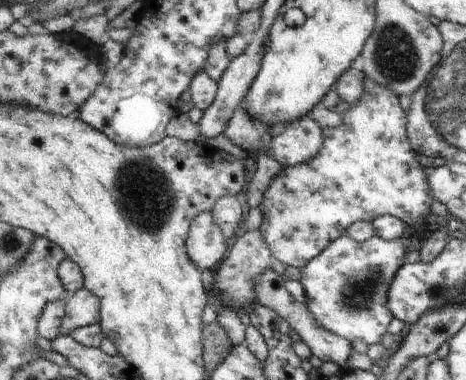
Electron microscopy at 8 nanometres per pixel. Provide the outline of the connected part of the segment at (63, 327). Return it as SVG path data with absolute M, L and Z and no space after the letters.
M87 287L79 288L66 301L63 321L57 327L57 333L67 335L83 325L101 323L101 299Z

